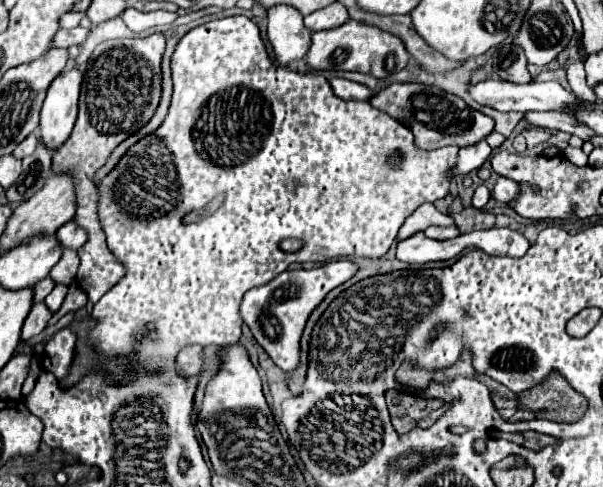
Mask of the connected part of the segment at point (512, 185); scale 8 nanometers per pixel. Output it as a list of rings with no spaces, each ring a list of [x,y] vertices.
[[[499,177],[497,179],[497,185],[493,189],[493,195],[497,201],[505,203],[505,201],[515,201],[519,195],[521,195],[521,185],[513,179],[507,179],[507,177]]]

